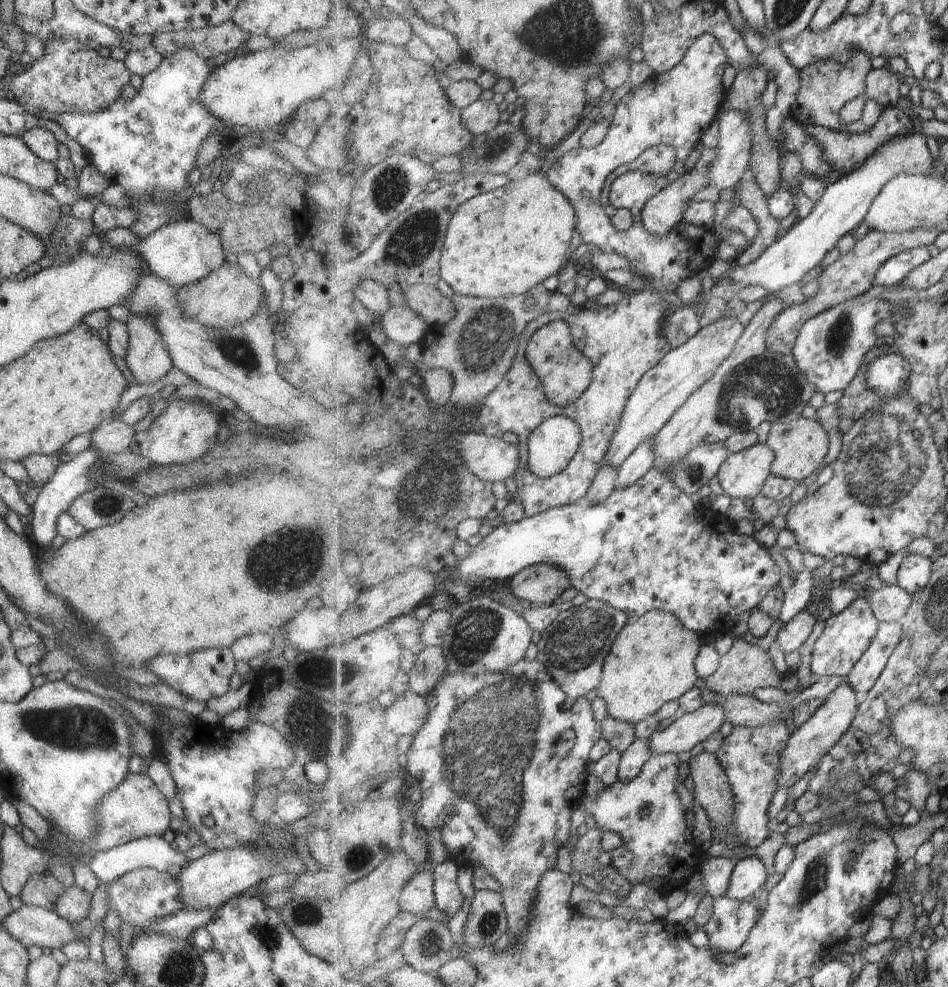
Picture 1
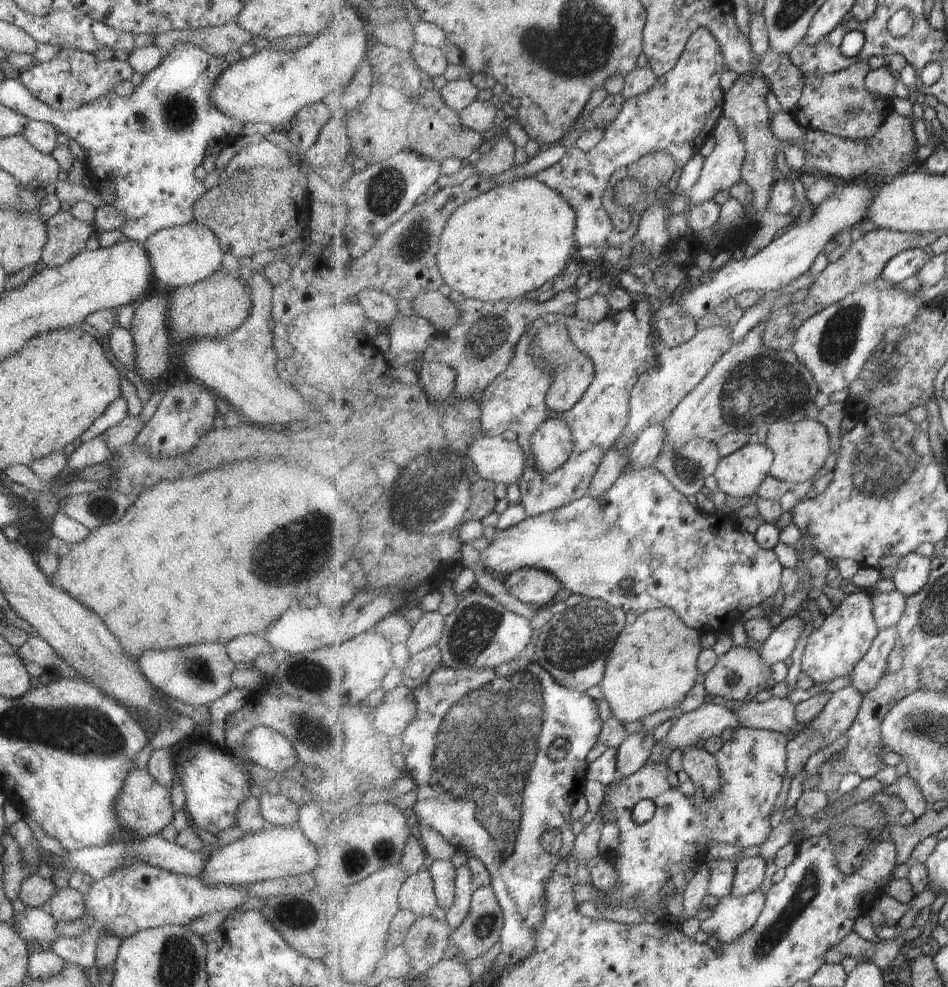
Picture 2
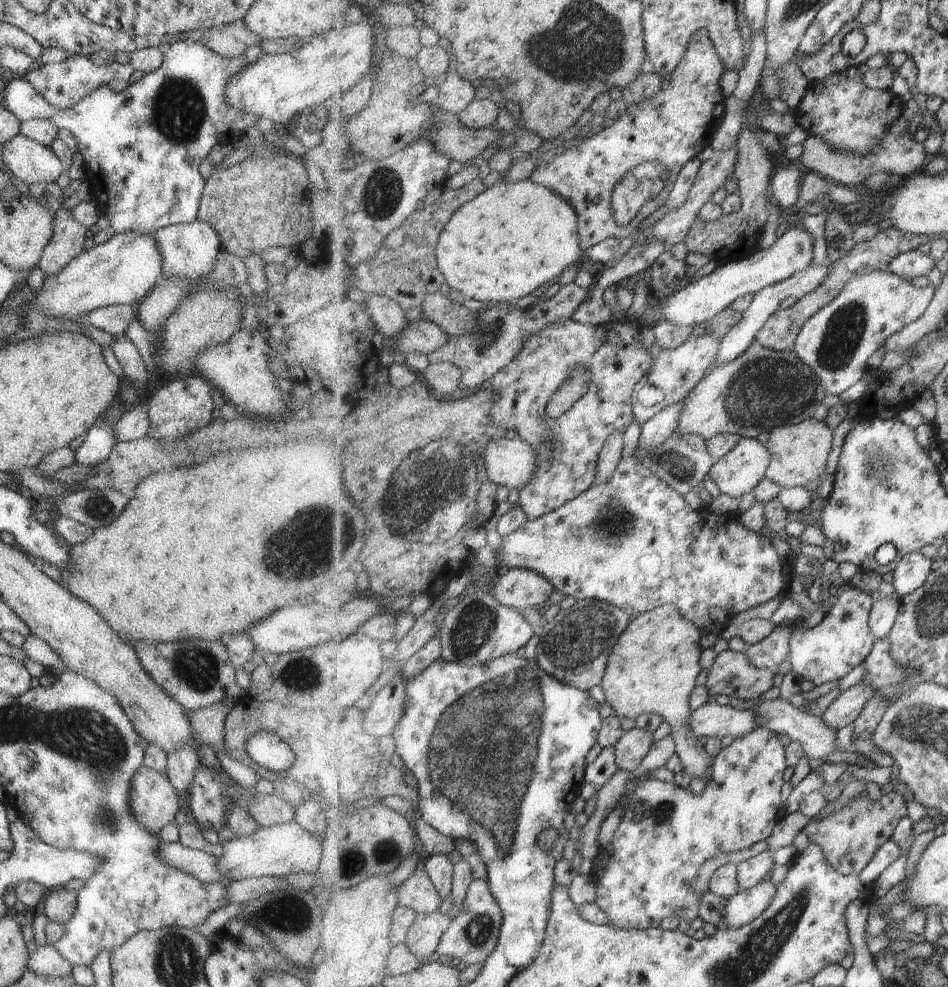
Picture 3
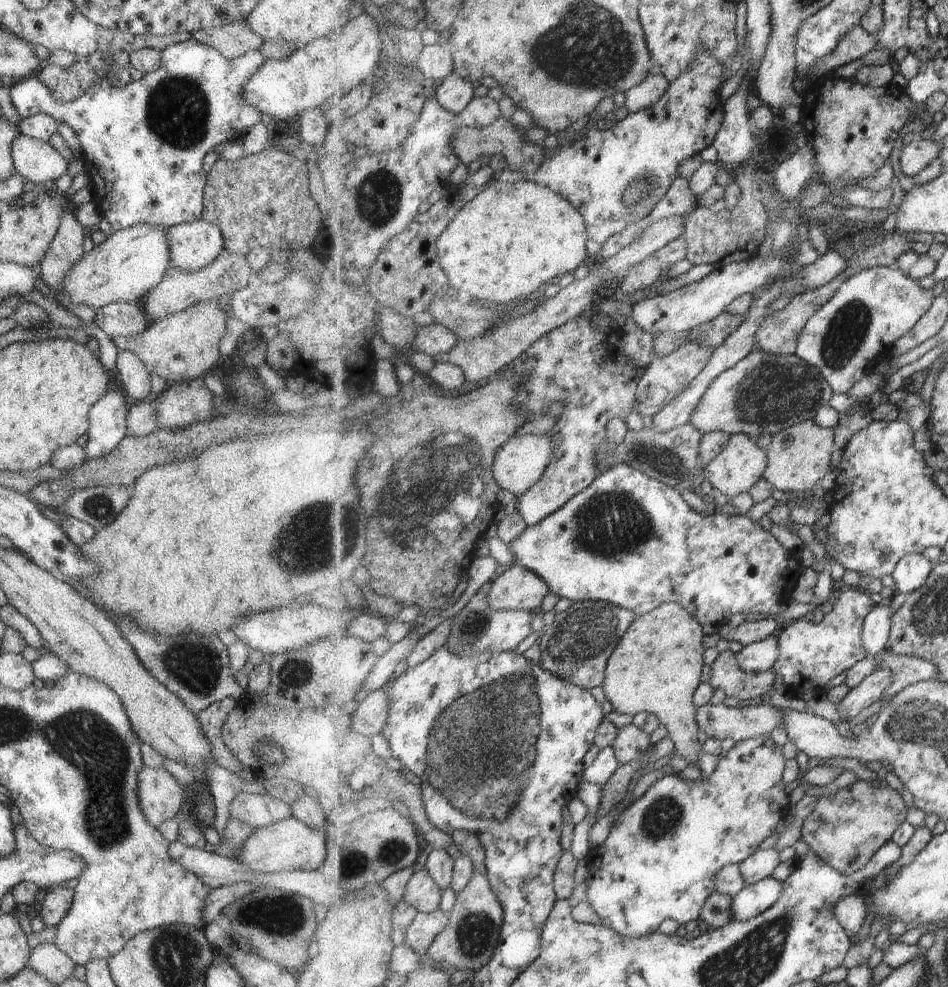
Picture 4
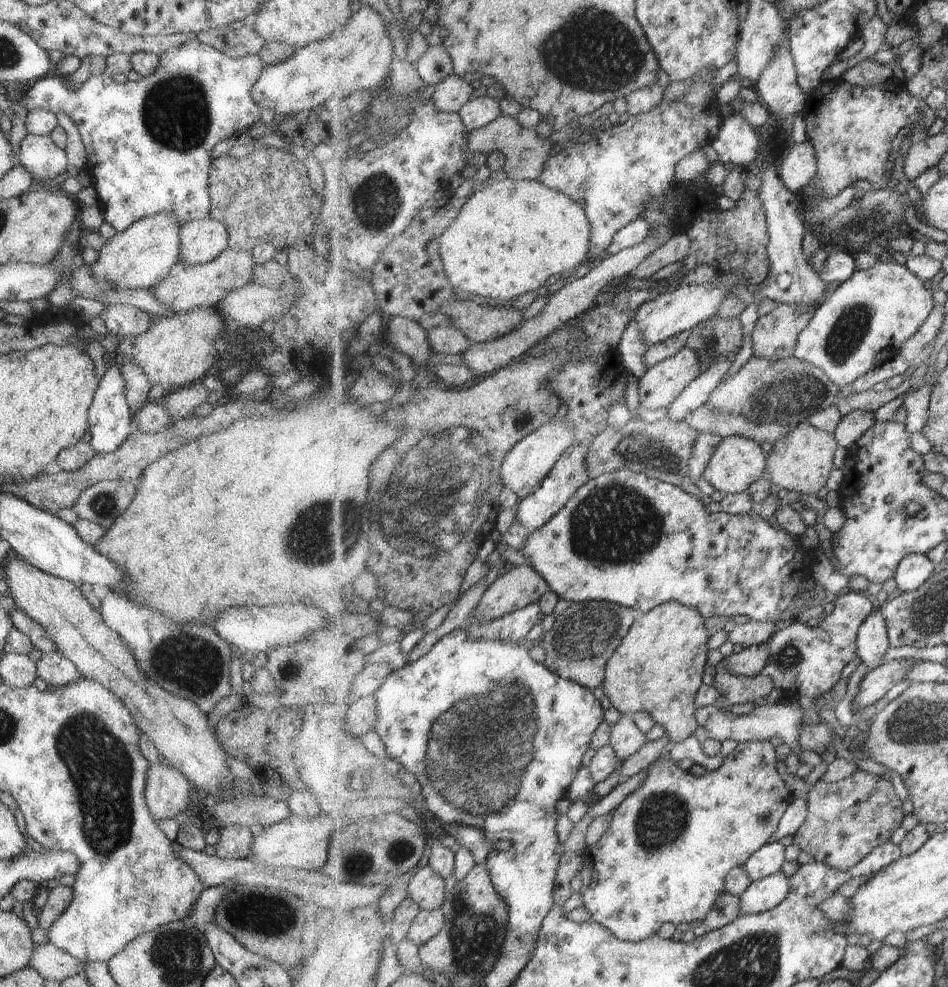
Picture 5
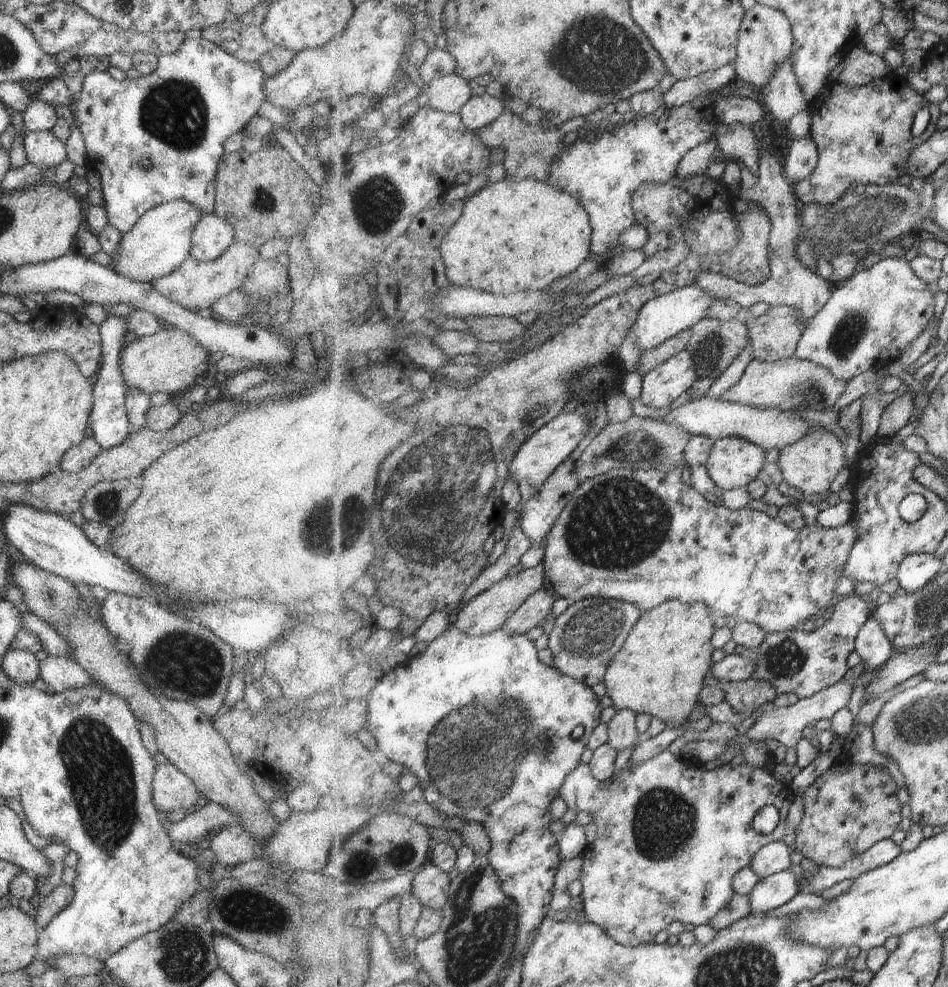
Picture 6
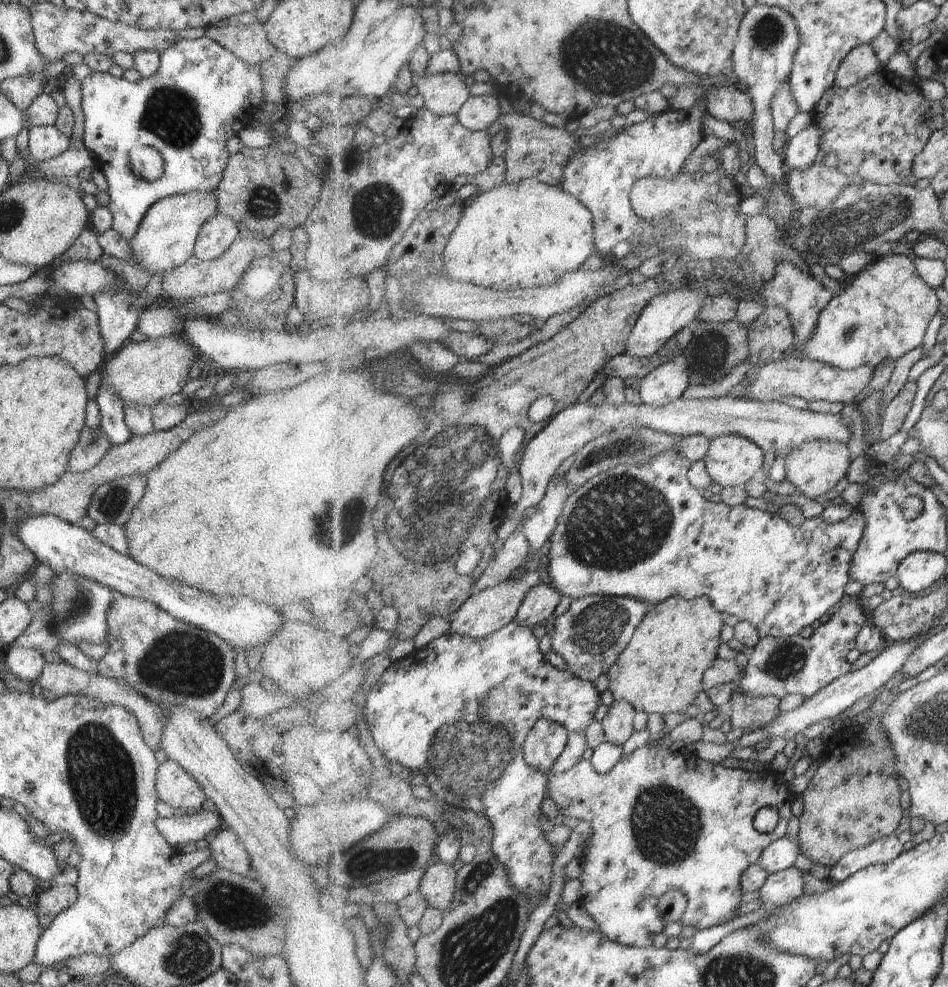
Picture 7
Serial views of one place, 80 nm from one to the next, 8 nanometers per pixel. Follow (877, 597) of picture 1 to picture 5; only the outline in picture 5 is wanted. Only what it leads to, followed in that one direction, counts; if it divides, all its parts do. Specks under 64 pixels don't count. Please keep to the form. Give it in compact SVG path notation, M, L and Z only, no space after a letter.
M880 609L873 611L857 632L857 657L865 663L866 675L881 664L890 646L887 619Z

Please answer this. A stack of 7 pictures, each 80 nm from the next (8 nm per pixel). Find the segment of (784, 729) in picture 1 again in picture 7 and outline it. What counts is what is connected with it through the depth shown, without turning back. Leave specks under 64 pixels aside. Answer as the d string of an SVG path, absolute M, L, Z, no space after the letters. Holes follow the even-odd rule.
M643 746L640 749L633 751L625 758L620 760L620 763L608 774L601 776L591 764L591 761L583 759L576 767L573 767L565 774L557 775L552 780L550 786L551 799L557 804L559 812L565 816L574 816L578 819L584 819L592 824L594 830L593 844L590 846L587 854L582 860L583 872L579 878L582 886L580 888L579 905L583 907L592 920L599 926L599 930L608 939L619 941L621 944L632 947L648 947L653 944L653 936L661 934L665 923L659 918L658 902L661 897L670 890L679 889L688 900L687 908L682 916L682 924L685 926L693 926L695 930L711 928L717 925L722 925L728 920L737 918L736 910L739 908L741 897L745 894L742 891L742 874L755 863L759 862L763 851L774 843L776 840L787 836L787 828L789 822L793 818L794 812L792 809L794 800L798 797L792 793L787 781L781 782L777 780L777 776L769 776L769 774L751 774L741 768L726 768L721 765L713 764L712 762L703 760L697 754L693 754L689 749L684 748L677 752L669 752L668 749L658 749L654 753ZM766 806L779 809L781 814L781 822L772 833L759 832L754 825L756 814Z

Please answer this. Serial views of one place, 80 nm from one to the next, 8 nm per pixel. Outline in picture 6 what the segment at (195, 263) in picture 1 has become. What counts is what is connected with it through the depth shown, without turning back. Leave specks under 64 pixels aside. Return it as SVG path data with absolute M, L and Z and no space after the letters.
M212 212L199 217L190 234L188 256L196 261L217 258L232 243L232 226Z

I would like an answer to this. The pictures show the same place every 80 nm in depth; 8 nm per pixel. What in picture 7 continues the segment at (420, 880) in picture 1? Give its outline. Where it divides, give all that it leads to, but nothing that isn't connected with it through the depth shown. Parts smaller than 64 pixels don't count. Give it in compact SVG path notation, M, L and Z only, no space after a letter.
M435 860L426 870L420 892L429 905L444 911L454 901L457 883L458 871L452 865Z

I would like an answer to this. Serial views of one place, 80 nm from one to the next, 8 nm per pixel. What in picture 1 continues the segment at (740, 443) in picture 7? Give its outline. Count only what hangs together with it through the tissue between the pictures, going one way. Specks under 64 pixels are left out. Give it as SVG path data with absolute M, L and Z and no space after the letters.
M767 444L733 453L717 476L722 490L733 498L754 499L770 478L775 459L776 454Z

